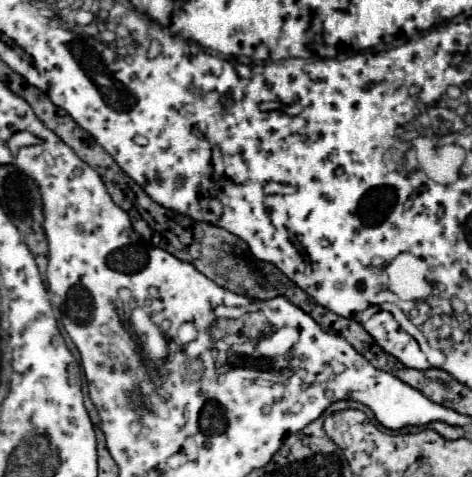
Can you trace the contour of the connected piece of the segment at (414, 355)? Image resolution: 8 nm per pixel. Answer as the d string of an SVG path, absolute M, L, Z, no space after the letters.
M378 312L370 320L366 320L362 326L368 330L370 336L374 336L374 340L388 354L398 358L404 366L418 370L431 367L424 352L420 350L418 342L414 338L408 338L408 334L404 334L404 330L400 328L400 324L394 320L392 314Z

